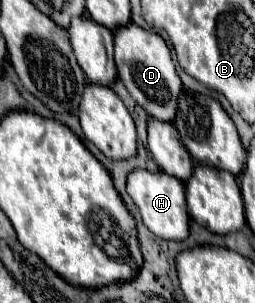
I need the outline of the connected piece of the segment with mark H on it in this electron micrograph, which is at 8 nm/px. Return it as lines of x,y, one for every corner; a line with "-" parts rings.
134,169
128,173
126,179
128,195
134,199
134,203
140,209
144,225
158,235
160,239
170,241
182,241
188,235
188,211
186,211
186,199
184,199
184,183
168,173
162,171
148,171
148,169

